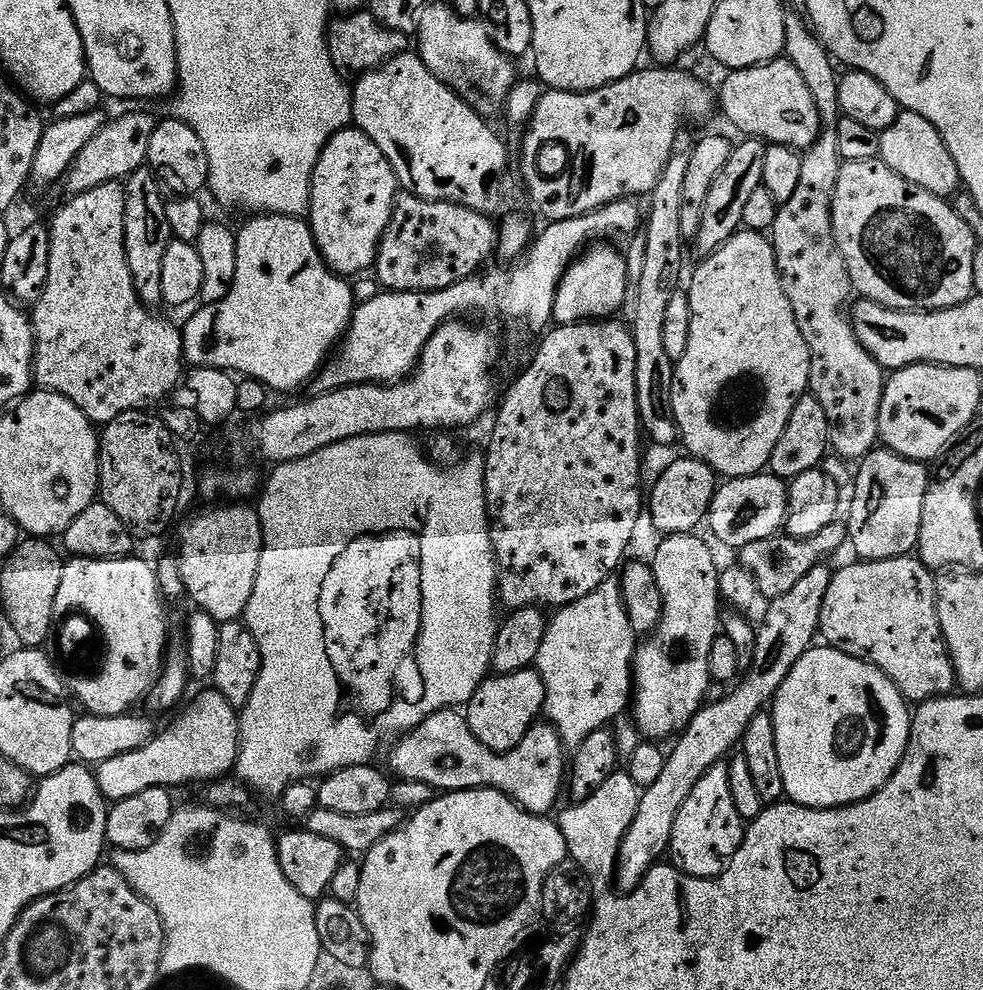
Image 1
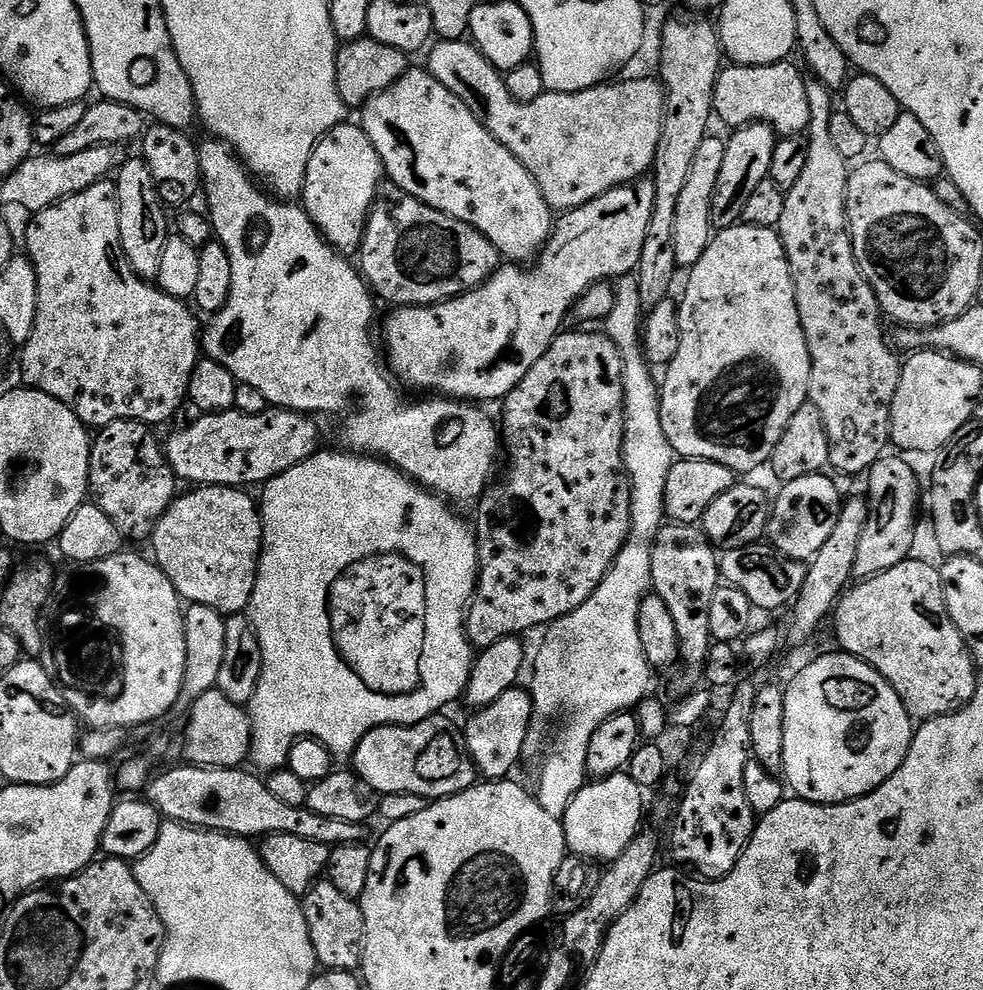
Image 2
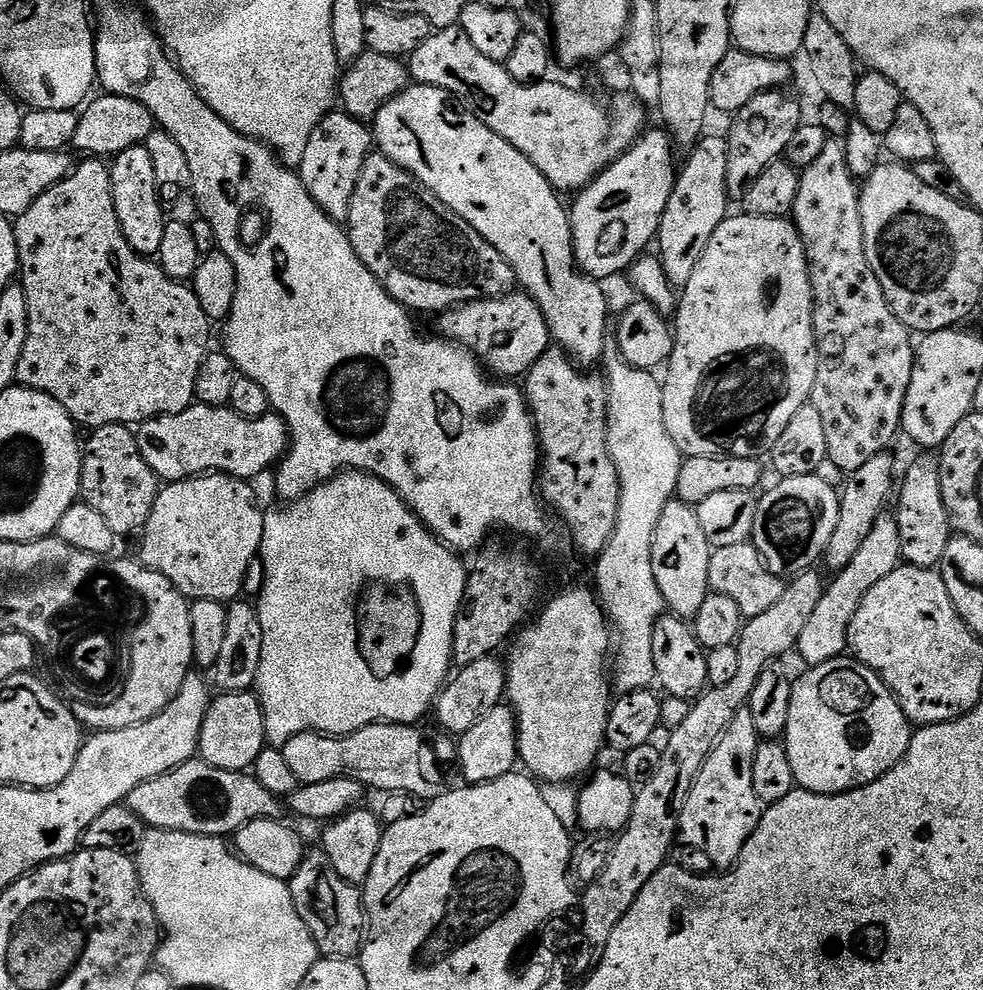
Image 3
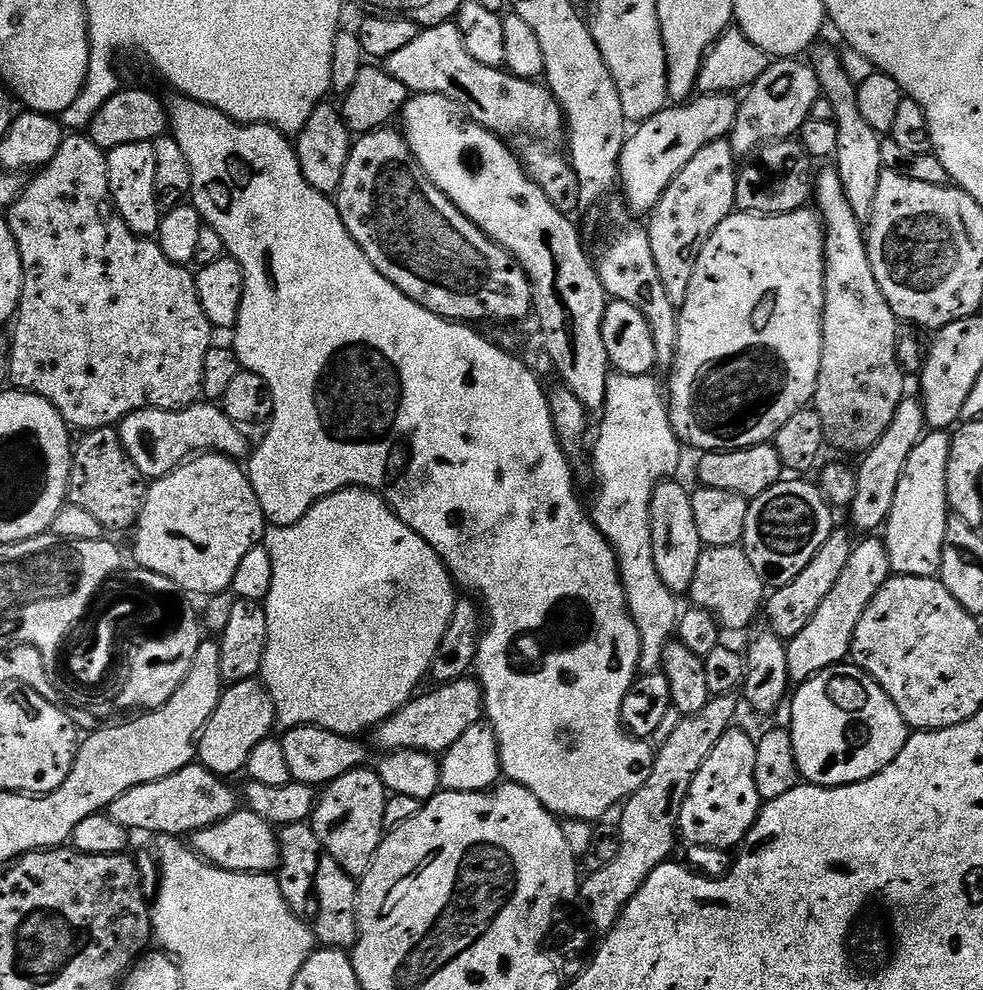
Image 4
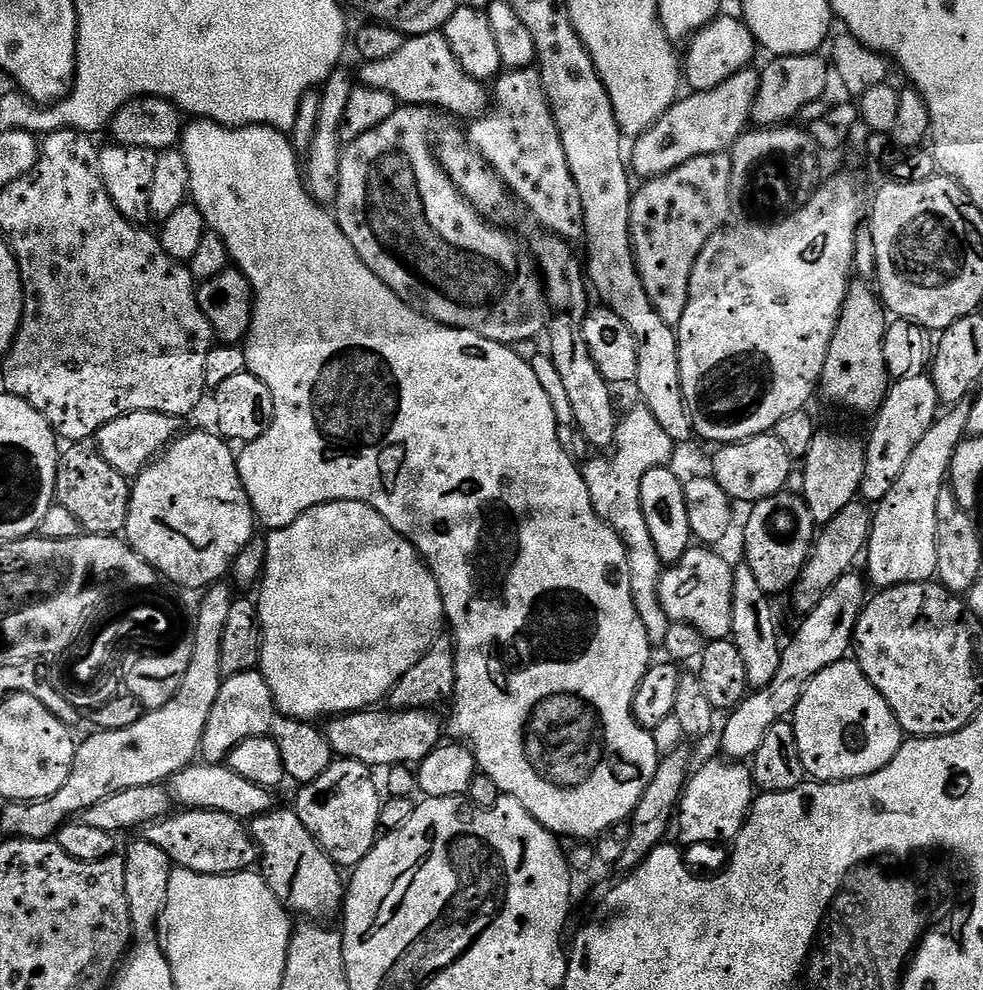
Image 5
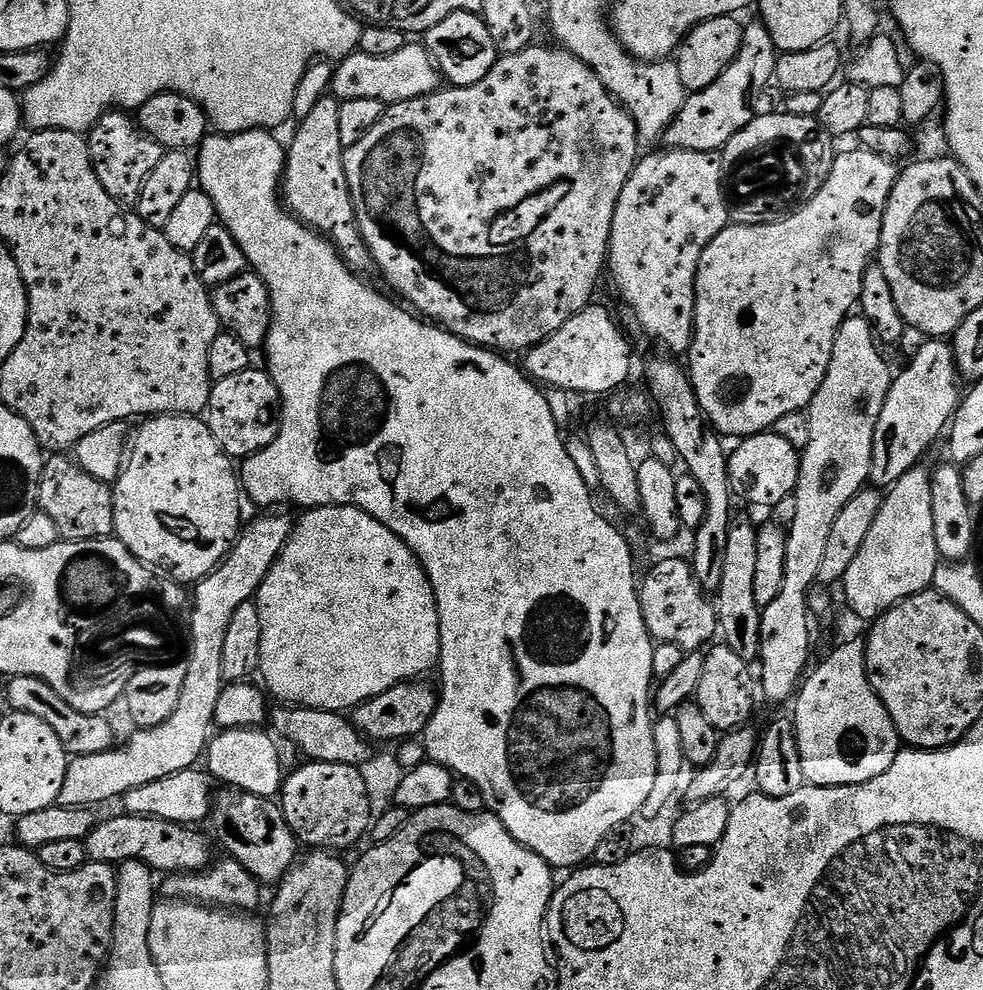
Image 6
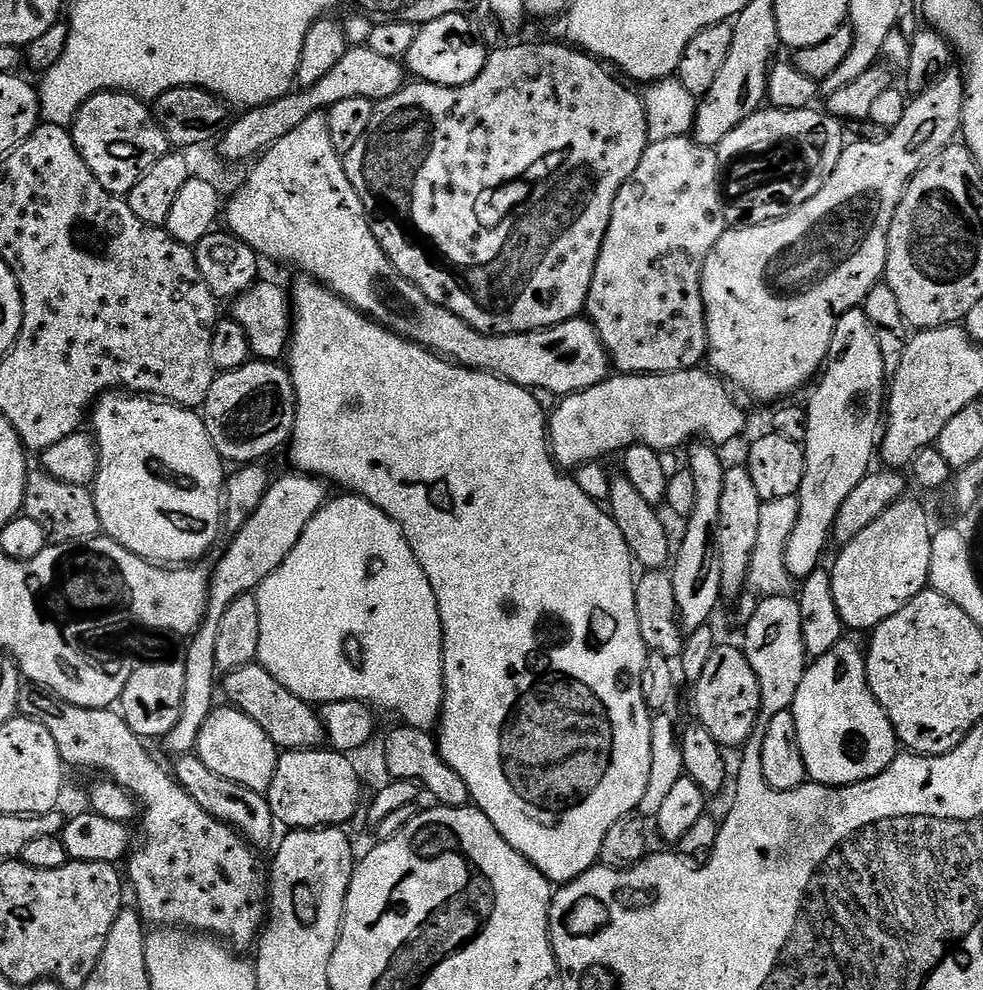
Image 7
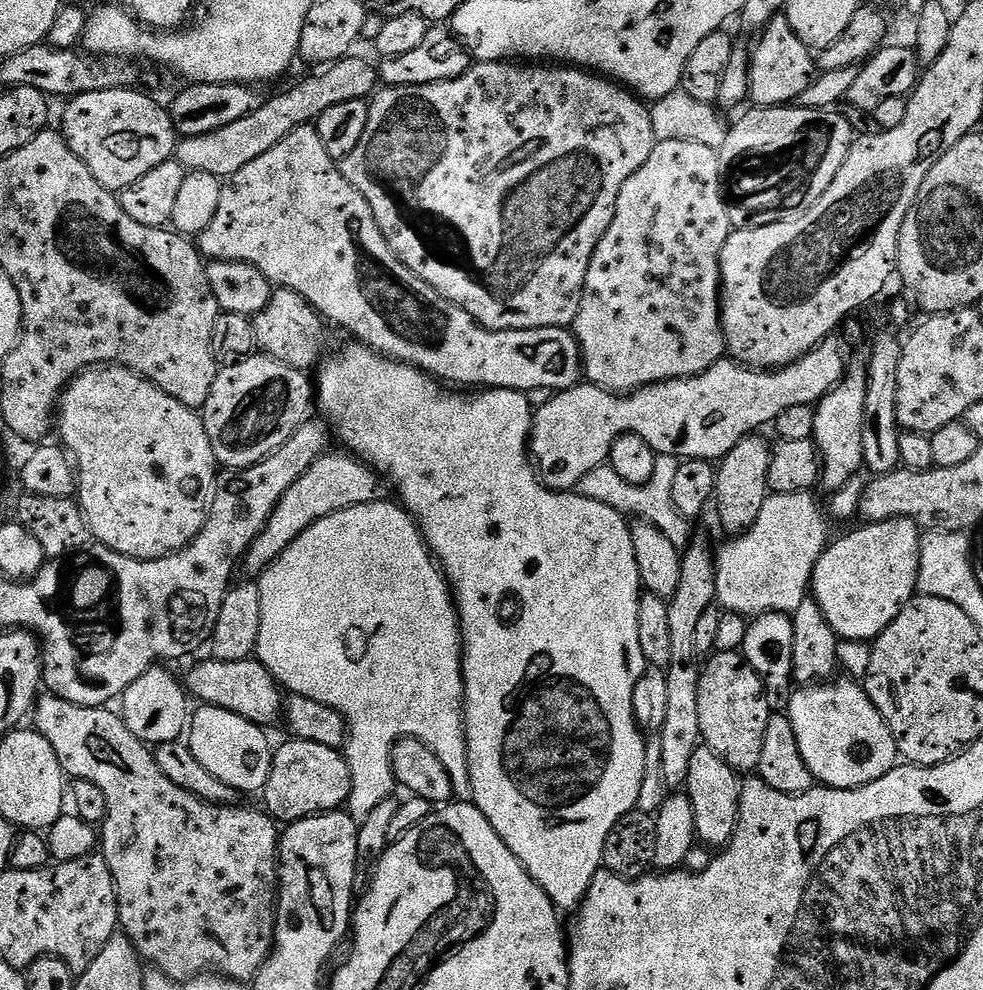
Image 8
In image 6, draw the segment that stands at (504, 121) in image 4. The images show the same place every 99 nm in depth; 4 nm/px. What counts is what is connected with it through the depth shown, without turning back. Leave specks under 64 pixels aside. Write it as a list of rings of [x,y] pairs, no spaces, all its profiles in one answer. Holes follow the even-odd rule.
[[[405,43],[402,50],[386,54],[386,58],[374,58],[374,54],[355,51],[335,65],[332,74],[331,95],[343,102],[354,98],[374,98],[384,105],[410,102],[419,96],[428,96],[442,84],[442,75],[423,43]]]

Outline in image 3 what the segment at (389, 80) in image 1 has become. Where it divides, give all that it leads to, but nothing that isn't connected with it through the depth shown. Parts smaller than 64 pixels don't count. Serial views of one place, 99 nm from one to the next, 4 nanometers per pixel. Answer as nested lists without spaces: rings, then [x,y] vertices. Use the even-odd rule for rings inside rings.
[[[413,83],[405,92],[400,92],[394,98],[390,98],[390,102],[386,102],[386,106],[382,106],[382,110],[378,110],[374,121],[374,144],[378,149],[379,155],[385,156],[390,162],[394,162],[402,170],[409,172],[423,188],[430,190],[430,194],[434,194],[445,206],[450,210],[454,210],[454,214],[458,214],[458,218],[462,218],[467,224],[474,226],[474,230],[479,236],[486,238],[486,242],[490,242],[490,246],[494,246],[494,250],[498,250],[498,254],[502,254],[504,261],[514,270],[517,285],[542,310],[542,314],[546,318],[549,337],[563,351],[567,352],[569,357],[577,365],[588,366],[584,364],[592,363],[595,365],[601,359],[603,342],[610,334],[608,300],[604,297],[603,290],[600,289],[603,287],[597,281],[593,280],[592,277],[584,275],[577,268],[576,261],[572,255],[572,221],[570,219],[569,209],[566,207],[566,204],[560,201],[563,199],[558,195],[556,189],[552,187],[552,183],[536,169],[534,162],[530,162],[530,158],[526,158],[521,152],[514,150],[514,146],[510,146],[510,142],[498,138],[498,134],[494,134],[494,130],[490,130],[490,126],[478,122],[478,118],[474,118],[474,114],[470,114],[467,108],[453,100],[449,92],[442,90],[438,86],[418,83]]]

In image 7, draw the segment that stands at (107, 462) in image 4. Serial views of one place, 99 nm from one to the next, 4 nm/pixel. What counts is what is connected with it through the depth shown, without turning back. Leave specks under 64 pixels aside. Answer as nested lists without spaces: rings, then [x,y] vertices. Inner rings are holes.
[[[32,470],[28,473],[23,515],[34,518],[34,522],[38,522],[38,526],[42,526],[42,530],[48,535],[49,541],[58,544],[83,545],[97,539],[102,532],[92,488],[62,482],[43,470]]]

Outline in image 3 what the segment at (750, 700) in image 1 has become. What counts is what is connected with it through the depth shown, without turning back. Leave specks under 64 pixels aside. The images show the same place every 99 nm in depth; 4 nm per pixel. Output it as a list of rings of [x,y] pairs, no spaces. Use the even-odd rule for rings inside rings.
[[[881,454],[871,458],[864,466],[854,470],[845,480],[844,488],[839,489],[840,505],[838,506],[838,526],[834,526],[834,534],[830,534],[830,542],[826,546],[822,557],[822,564],[829,568],[829,573],[841,572],[854,554],[862,547],[862,542],[874,530],[874,522],[878,522],[880,516],[885,515],[890,497],[894,492],[894,480],[892,484],[892,460],[888,454]],[[892,492],[892,493],[891,493]],[[888,495],[889,500],[888,500]]]

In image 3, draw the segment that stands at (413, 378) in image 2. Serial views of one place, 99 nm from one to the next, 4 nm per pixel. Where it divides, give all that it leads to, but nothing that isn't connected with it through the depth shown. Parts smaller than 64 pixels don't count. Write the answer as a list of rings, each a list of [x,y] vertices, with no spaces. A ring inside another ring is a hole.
[[[645,131],[637,140],[613,162],[604,169],[595,180],[589,182],[586,188],[575,193],[573,204],[570,204],[570,219],[572,221],[572,255],[577,268],[586,276],[597,282],[604,282],[607,276],[627,273],[628,269],[649,251],[648,243],[655,241],[656,233],[660,231],[662,214],[666,210],[666,202],[670,202],[670,194],[676,185],[678,160],[672,157],[674,145],[667,131]],[[513,290],[507,296],[496,296],[493,300],[472,300],[450,308],[439,320],[439,335],[461,348],[474,350],[476,359],[496,378],[523,377],[550,347],[542,310],[520,290]]]

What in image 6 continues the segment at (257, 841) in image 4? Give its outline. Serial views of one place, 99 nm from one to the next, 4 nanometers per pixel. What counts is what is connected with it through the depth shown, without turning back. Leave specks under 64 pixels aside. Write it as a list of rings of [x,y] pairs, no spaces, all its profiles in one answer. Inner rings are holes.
[[[119,815],[112,816],[109,820],[101,819],[95,830],[88,835],[86,847],[93,861],[119,866],[128,860],[140,860],[157,873],[164,872],[163,874],[203,872],[209,867],[213,859],[213,841],[208,841],[195,827],[153,816]]]

